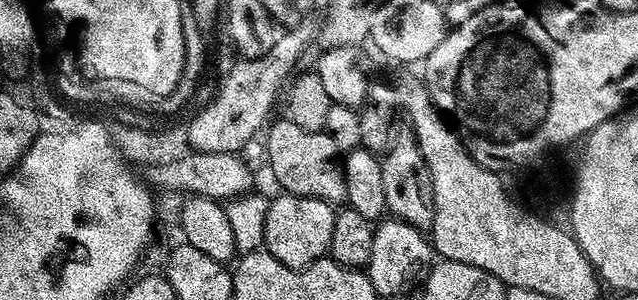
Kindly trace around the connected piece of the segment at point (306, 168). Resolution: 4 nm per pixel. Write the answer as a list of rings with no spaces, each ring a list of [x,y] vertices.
[[[280,116],[271,126],[272,123],[266,130],[268,166],[280,185],[279,189],[285,194],[310,196],[333,204],[343,203],[346,199],[346,180],[342,152],[334,140],[330,140],[330,136],[323,130],[306,132],[306,128],[298,128],[298,124],[294,124],[287,116]]]

